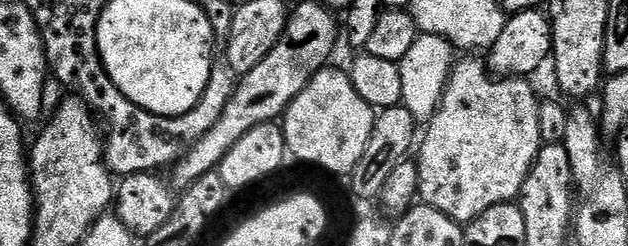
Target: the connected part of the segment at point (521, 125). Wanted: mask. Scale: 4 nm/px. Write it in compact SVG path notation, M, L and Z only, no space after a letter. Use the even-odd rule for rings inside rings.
M466 56L463 62L462 59L455 61L438 110L430 117L425 127L426 135L423 138L421 135L416 150L418 198L459 224L472 221L502 202L513 203L544 145L538 115L540 98L534 95L529 81L526 78L499 78L490 73L483 59L481 62L474 57L478 56Z

